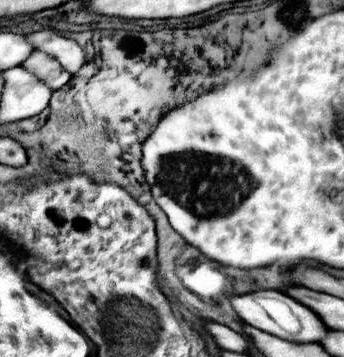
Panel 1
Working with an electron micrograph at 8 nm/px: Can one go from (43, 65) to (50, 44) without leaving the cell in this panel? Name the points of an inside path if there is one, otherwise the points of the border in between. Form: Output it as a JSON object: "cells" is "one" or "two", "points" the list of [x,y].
{"cells":"two","points":[[33,50],[44,52],[44,55],[47,56],[52,56],[52,59],[57,60],[64,71],[70,72],[72,75]]}

